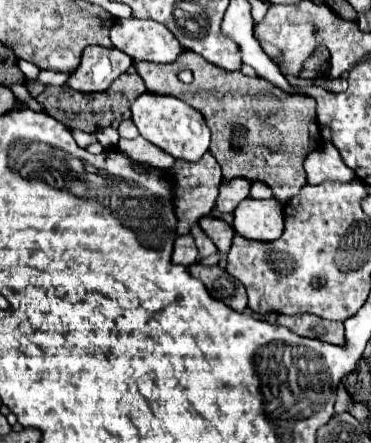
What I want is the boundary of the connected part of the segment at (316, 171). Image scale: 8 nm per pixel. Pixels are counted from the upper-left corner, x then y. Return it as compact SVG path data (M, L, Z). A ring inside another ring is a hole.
M325 142L323 148L319 148L307 156L305 172L307 172L309 184L321 184L325 180L351 182L355 178L353 170L349 170L349 166L345 166L337 148L331 142Z

